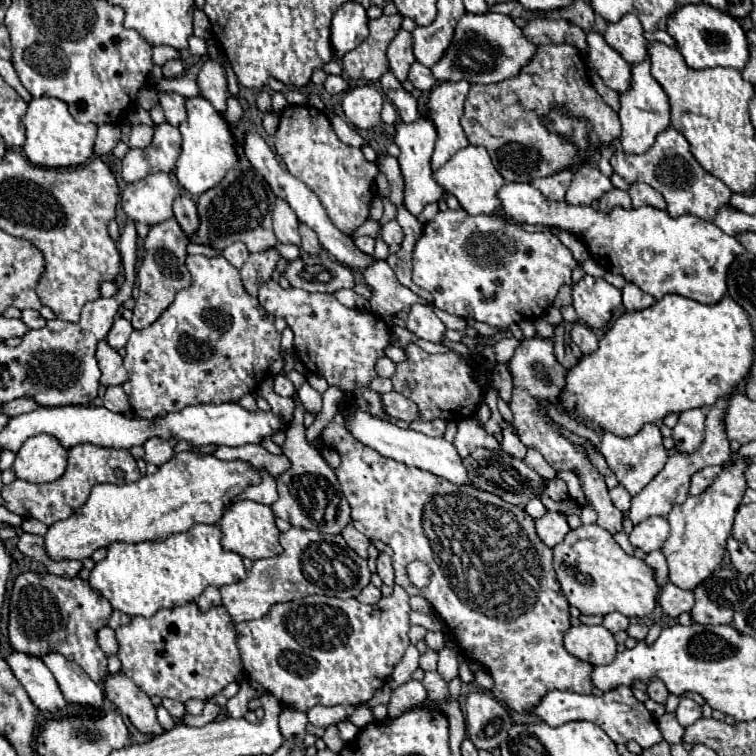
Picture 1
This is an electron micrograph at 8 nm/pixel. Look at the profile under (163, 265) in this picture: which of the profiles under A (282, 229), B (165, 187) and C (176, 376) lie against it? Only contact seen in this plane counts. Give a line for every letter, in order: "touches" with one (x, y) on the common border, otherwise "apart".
A: apart
B: touches (161, 222)
C: touches (173, 298)

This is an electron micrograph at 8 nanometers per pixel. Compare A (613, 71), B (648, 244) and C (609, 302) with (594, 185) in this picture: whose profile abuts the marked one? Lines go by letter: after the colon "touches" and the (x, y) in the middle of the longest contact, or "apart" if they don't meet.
A: apart
B: touches (577, 204)
C: apart

